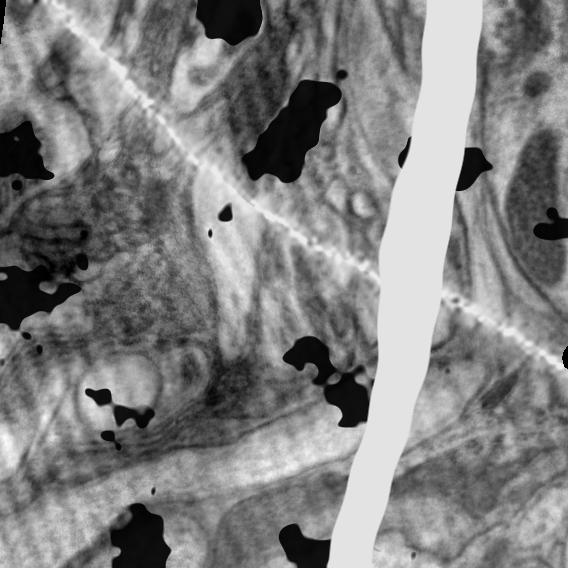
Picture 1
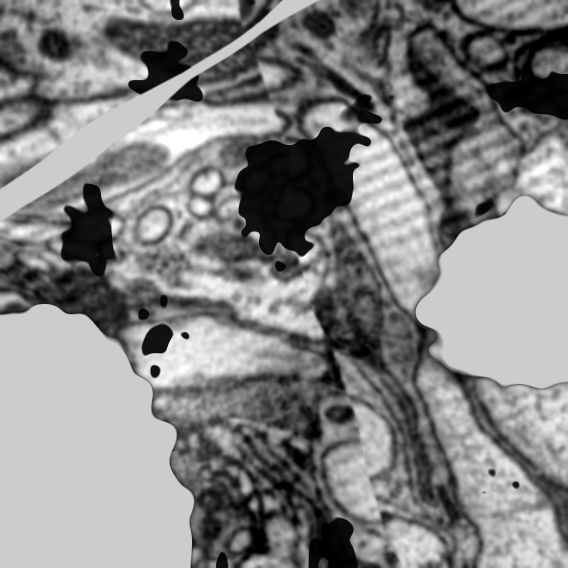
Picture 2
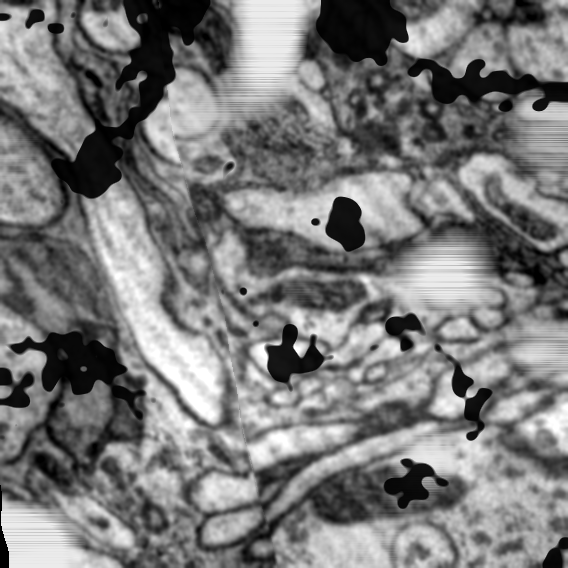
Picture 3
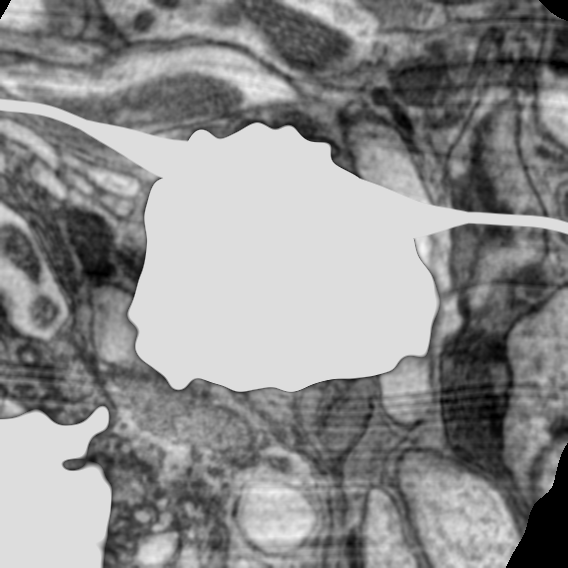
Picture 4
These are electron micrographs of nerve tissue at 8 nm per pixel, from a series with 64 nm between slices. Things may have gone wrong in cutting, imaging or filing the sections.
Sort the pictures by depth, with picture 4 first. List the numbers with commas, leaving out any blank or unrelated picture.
4, 2, 1, 3

